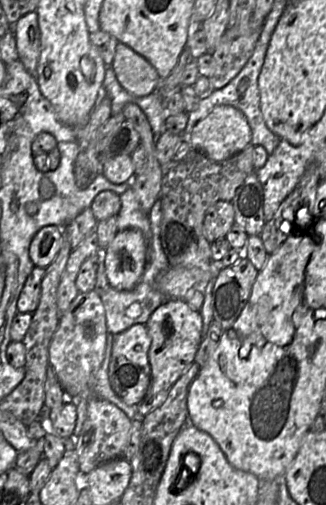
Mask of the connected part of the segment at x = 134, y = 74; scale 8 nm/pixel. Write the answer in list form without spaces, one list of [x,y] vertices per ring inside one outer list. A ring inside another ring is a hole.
[[[120,42],[111,68],[119,84],[135,97],[151,94],[160,81],[157,70],[143,56]]]

